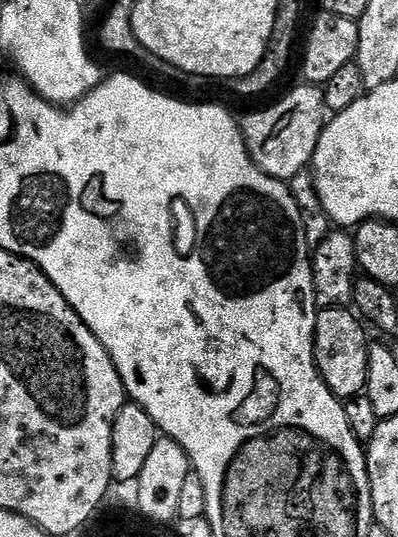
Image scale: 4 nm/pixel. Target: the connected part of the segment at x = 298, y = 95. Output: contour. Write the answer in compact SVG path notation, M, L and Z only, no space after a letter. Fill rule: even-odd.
M309 83L301 84L287 97L280 98L275 105L270 105L259 113L250 113L240 121L246 150L254 164L261 167L268 176L283 183L290 183L313 162L316 143L328 120L322 89Z

